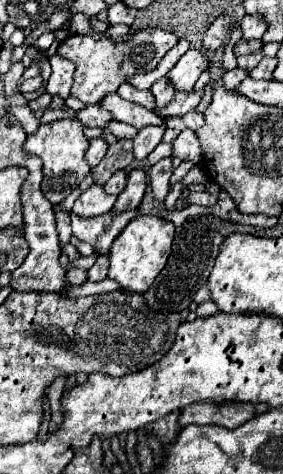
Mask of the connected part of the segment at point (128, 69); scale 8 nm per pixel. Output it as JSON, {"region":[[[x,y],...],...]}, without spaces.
{"region":[[[141,28],[127,42],[113,42],[109,38],[91,38],[89,34],[87,36],[73,34],[59,44],[57,54],[61,54],[63,58],[71,60],[77,66],[73,96],[79,98],[83,104],[97,104],[105,94],[115,92],[119,84],[125,82],[129,76],[155,70],[161,58],[177,44],[177,40],[179,38],[173,32],[161,28]]]}

